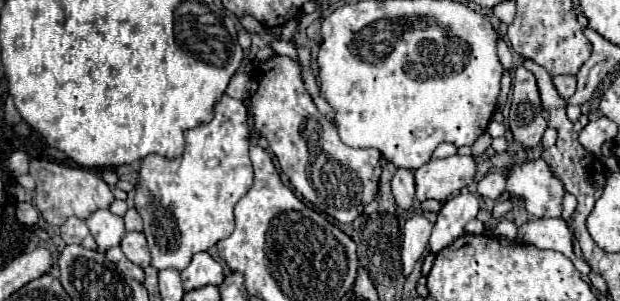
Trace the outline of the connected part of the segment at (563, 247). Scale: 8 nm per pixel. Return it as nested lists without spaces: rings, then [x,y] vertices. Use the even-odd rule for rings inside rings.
[[[563,217],[527,221],[525,225],[519,227],[517,241],[535,245],[539,249],[551,249],[551,251],[559,251],[559,253],[567,255],[582,275],[588,275],[591,271],[584,259],[573,254],[573,235]]]

